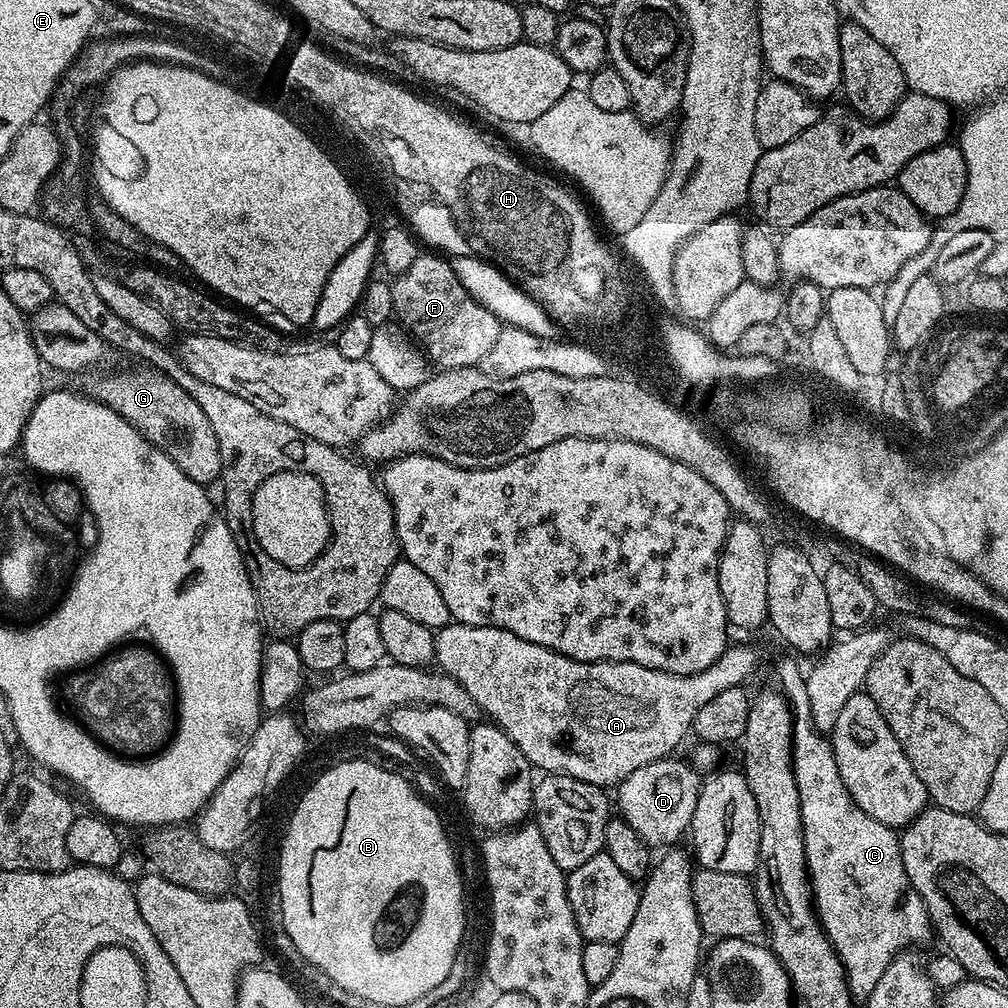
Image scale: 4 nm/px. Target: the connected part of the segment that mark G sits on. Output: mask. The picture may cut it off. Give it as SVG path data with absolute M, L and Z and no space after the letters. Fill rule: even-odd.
M136 367L133 372L116 372L113 376L89 375L87 395L122 414L122 418L133 424L155 448L163 450L186 478L205 486L217 483L222 470L222 454L210 422L206 414L202 414L202 406L198 406L182 386L155 368Z

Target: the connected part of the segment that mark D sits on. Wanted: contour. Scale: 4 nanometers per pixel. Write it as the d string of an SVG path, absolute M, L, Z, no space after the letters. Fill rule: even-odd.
M677 758L655 760L646 766L638 766L615 789L614 804L620 807L619 819L625 820L648 843L649 849L659 850L674 846L686 836L692 827L694 806L698 802L702 776L691 763L684 764Z

